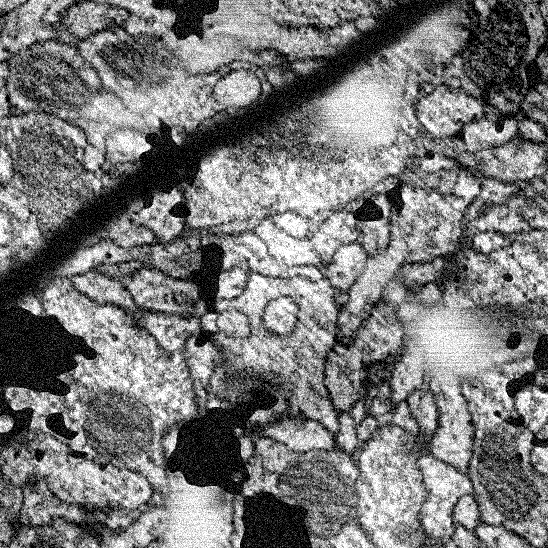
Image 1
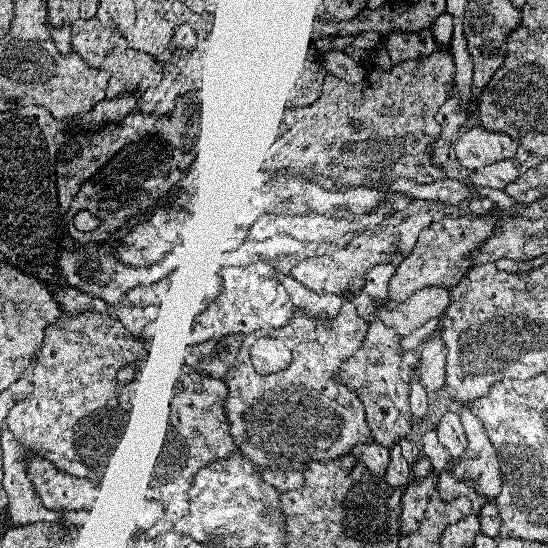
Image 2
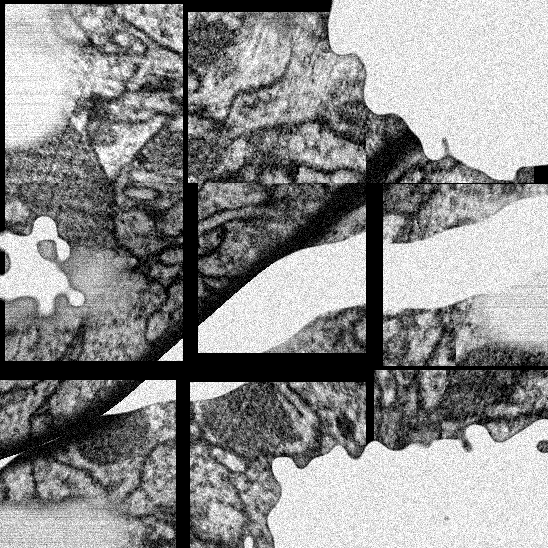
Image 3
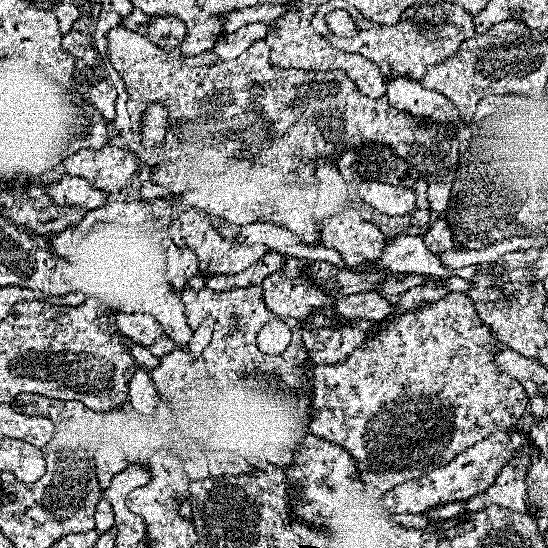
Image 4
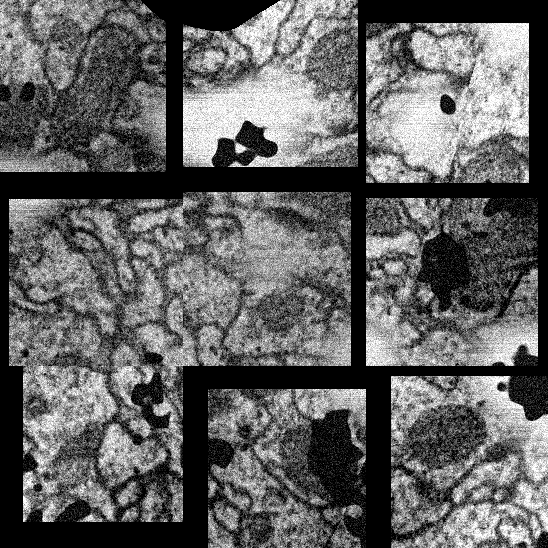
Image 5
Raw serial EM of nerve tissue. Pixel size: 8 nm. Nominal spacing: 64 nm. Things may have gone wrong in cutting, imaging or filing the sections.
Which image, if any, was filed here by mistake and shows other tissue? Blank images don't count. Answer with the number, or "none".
none

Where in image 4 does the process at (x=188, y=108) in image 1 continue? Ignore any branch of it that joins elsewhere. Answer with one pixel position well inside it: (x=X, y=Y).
(x=428, y=36)

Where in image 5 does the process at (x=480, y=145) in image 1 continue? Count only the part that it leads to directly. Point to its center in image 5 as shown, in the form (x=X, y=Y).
(x=104, y=222)

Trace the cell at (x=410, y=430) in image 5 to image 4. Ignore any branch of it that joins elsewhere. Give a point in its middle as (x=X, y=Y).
(x=419, y=392)

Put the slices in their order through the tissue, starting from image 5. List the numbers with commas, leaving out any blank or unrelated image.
5, 3, 2, 4, 1

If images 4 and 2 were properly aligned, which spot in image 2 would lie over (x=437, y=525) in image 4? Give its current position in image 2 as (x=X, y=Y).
(x=132, y=544)

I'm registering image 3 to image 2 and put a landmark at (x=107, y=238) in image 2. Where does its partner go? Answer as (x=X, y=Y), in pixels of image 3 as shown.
(x=152, y=208)

